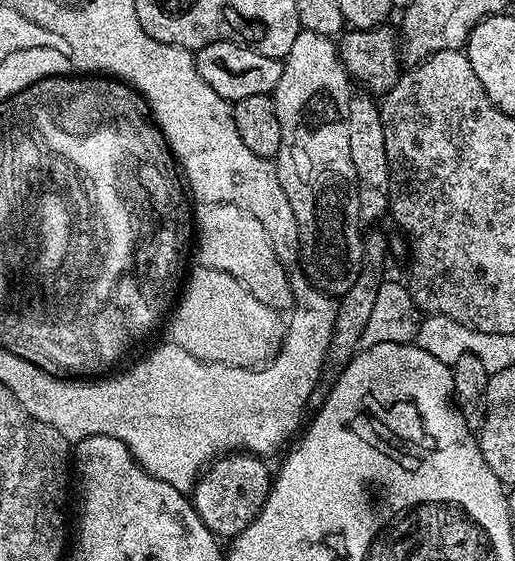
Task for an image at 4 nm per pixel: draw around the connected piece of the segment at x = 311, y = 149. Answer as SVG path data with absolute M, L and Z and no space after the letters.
M300 29L282 63L281 80L277 80L273 95L277 124L281 124L281 148L273 159L275 171L289 196L289 208L297 216L298 265L317 290L338 296L349 292L357 280L363 255L357 168L353 168L349 153L347 123L353 82L339 58L336 39L321 32Z

